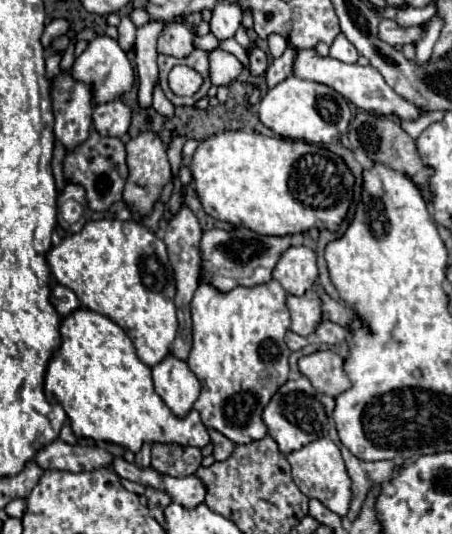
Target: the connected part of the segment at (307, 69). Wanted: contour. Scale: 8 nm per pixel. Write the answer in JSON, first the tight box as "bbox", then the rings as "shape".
{"bbox":[293,49,421,121],"shape":[[[303,49],[297,55],[297,65],[293,67],[293,73],[301,79],[323,83],[323,85],[337,89],[337,93],[341,93],[345,99],[349,99],[355,107],[359,107],[363,111],[385,115],[385,117],[399,117],[399,119],[405,119],[405,121],[415,121],[415,119],[421,117],[421,109],[417,109],[413,103],[405,101],[401,95],[397,95],[387,85],[383,75],[371,65],[367,65],[367,67],[361,67],[357,63],[349,65],[349,63],[333,61],[331,57],[317,57],[317,53],[313,53],[313,49],[307,49],[307,51]]]}

